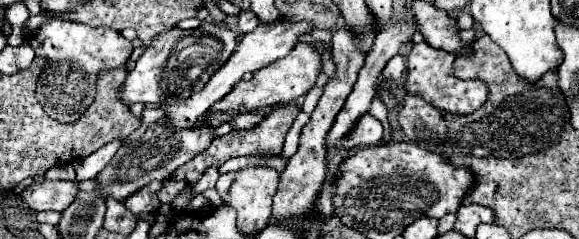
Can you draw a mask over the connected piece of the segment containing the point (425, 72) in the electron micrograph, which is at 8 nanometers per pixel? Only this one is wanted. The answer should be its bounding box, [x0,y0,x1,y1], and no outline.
[404,43,488,115]

